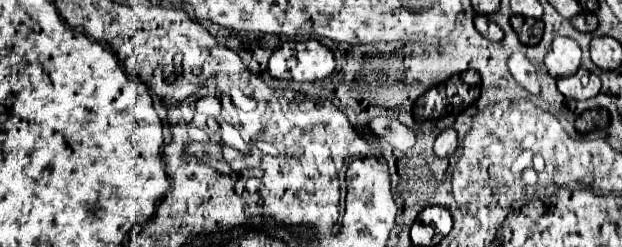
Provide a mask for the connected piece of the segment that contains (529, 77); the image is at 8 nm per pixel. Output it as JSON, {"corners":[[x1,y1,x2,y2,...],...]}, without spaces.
{"corners":[[514,53,508,59,508,67,512,77,532,95,540,93,540,85,538,85,538,77,536,77,536,69,532,67,532,63,528,61,528,57,524,53]]}

